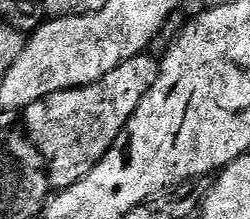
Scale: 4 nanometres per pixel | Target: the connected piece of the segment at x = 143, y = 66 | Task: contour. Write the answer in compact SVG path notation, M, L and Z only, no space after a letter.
M151 54L135 56L110 70L110 74L98 82L81 88L61 88L59 92L51 92L45 100L35 100L23 109L22 124L26 135L42 154L48 168L48 183L53 189L74 186L102 162L159 76L157 57Z

